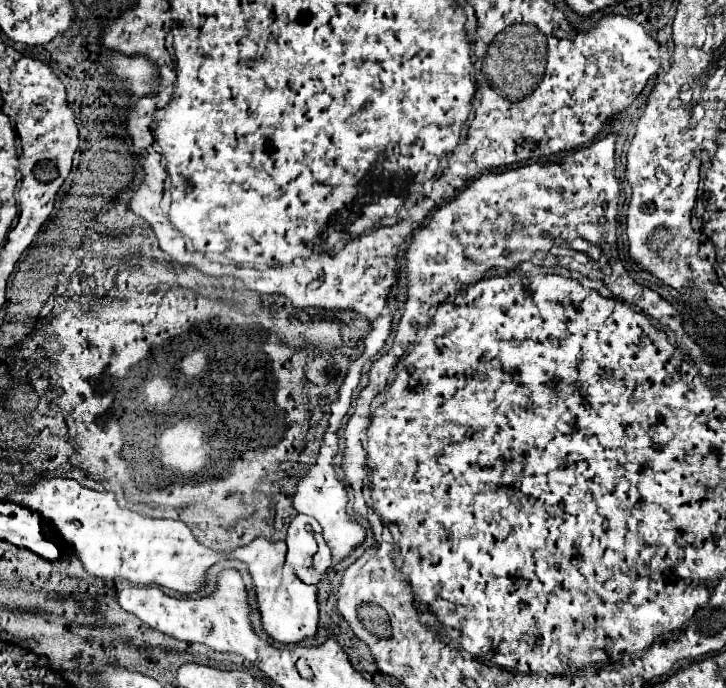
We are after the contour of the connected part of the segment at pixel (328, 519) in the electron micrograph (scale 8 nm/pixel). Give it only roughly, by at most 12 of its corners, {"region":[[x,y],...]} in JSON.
{"region":[[310,468],[294,508],[322,526],[332,566],[366,540],[344,482]]}

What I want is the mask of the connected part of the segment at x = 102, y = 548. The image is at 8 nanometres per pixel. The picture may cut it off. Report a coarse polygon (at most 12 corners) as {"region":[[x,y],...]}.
{"region":[[40,478],[10,496],[88,574],[194,594],[212,550],[180,520]]}

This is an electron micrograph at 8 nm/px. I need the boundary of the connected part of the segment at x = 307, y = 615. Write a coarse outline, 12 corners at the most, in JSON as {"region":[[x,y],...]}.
{"region":[[286,542],[236,548],[262,630],[298,644],[318,630],[318,588],[286,568]]}

